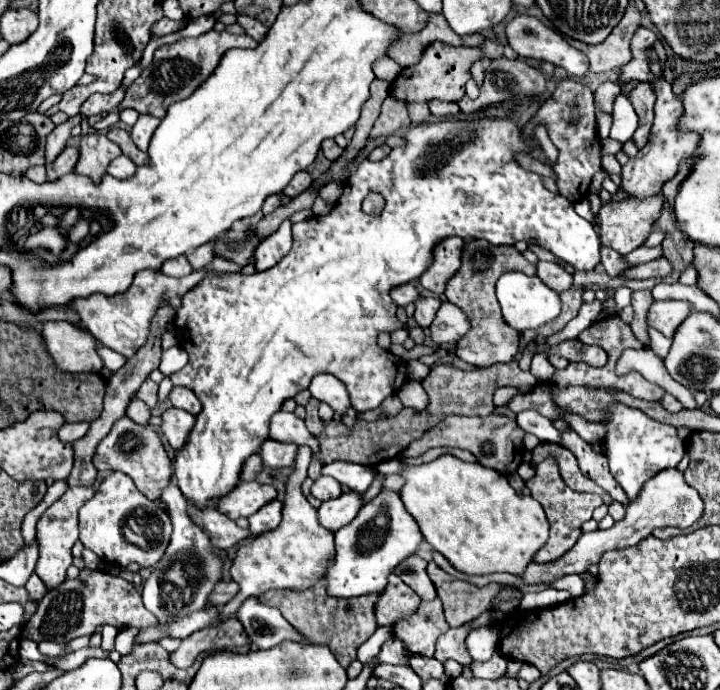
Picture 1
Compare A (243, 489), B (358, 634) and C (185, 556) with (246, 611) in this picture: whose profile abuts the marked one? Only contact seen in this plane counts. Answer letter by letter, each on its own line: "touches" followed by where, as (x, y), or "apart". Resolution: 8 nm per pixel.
A: apart
B: touches (283, 618)
C: apart

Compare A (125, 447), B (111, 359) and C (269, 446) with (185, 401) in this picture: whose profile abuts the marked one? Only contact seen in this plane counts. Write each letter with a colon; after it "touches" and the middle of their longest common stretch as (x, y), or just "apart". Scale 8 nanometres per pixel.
A: apart
B: apart
C: apart

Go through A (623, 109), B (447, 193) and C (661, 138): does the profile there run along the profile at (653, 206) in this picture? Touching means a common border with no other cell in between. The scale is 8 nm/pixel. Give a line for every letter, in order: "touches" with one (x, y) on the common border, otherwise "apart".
A: apart
B: touches (599, 237)
C: touches (644, 197)

